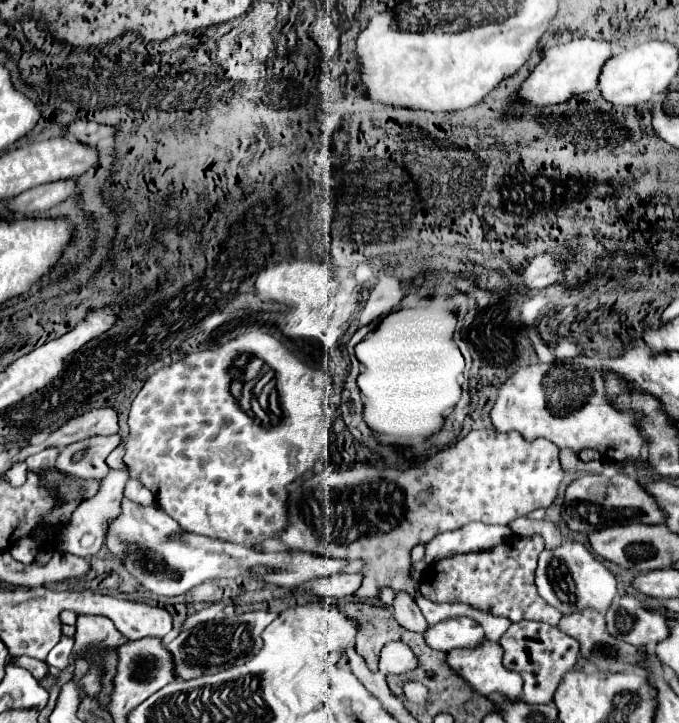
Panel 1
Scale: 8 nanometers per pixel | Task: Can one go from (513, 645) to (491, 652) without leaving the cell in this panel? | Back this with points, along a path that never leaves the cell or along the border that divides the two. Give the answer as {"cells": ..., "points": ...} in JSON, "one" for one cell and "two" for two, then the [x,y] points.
{"cells":"two","points":[[499,643],[500,646],[502,646],[503,648],[503,665],[508,670],[517,672],[522,677],[523,688],[519,701]]}

